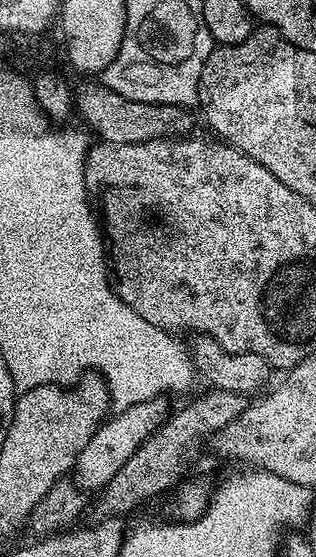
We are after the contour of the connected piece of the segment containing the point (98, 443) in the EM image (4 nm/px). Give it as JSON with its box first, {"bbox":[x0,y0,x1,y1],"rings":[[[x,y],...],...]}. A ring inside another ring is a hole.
{"bbox":[72,398,168,494],"rings":[[[162,398],[145,400],[133,404],[130,408],[121,409],[114,414],[118,416],[111,415],[96,430],[96,434],[88,438],[88,446],[84,446],[84,450],[78,452],[78,463],[72,472],[73,483],[90,494],[96,488],[105,489],[106,485],[112,482],[116,470],[120,470],[120,466],[124,466],[124,462],[128,462],[132,454],[136,454],[138,447],[166,421],[168,415],[166,402]]]}

